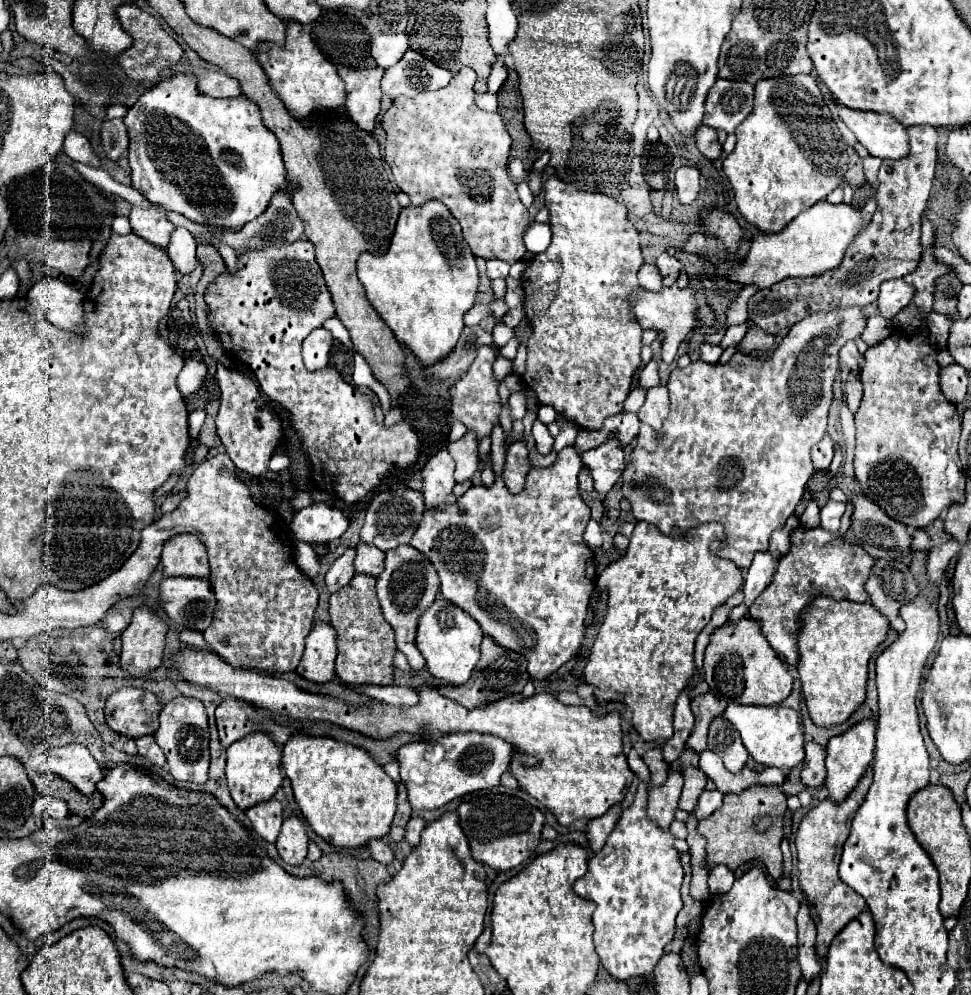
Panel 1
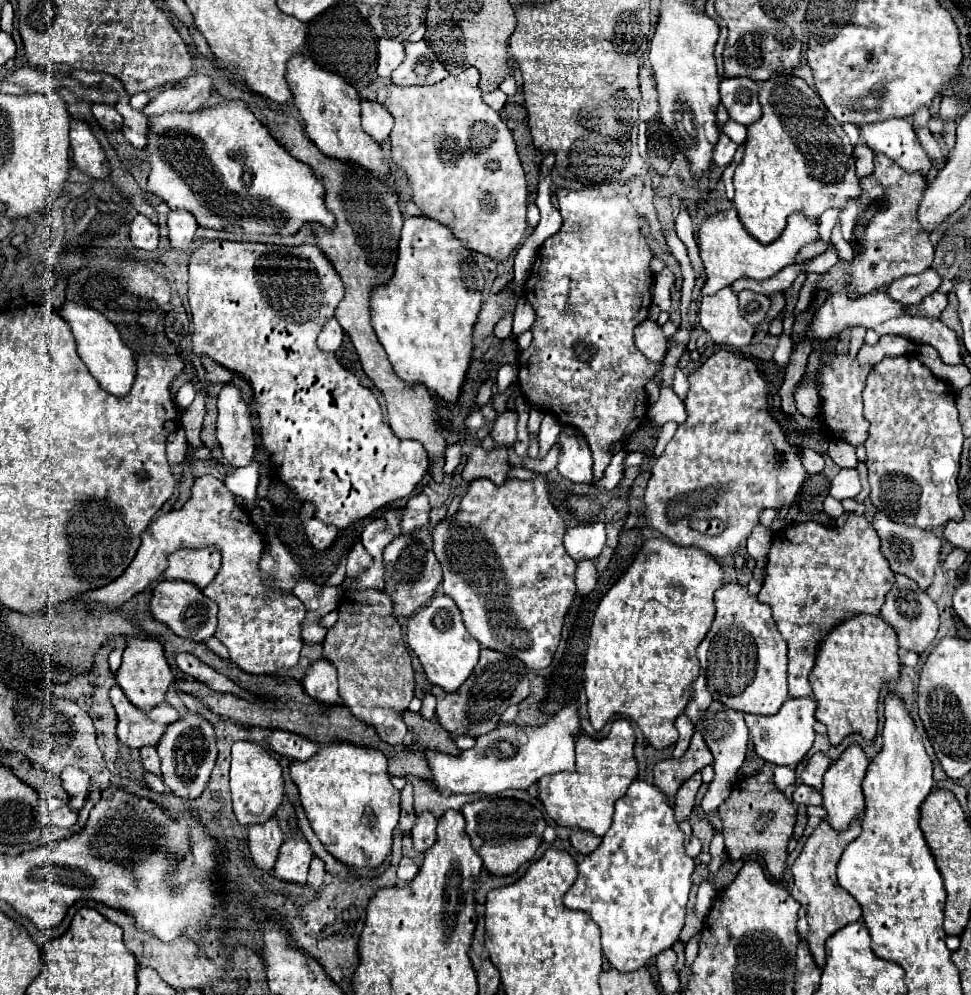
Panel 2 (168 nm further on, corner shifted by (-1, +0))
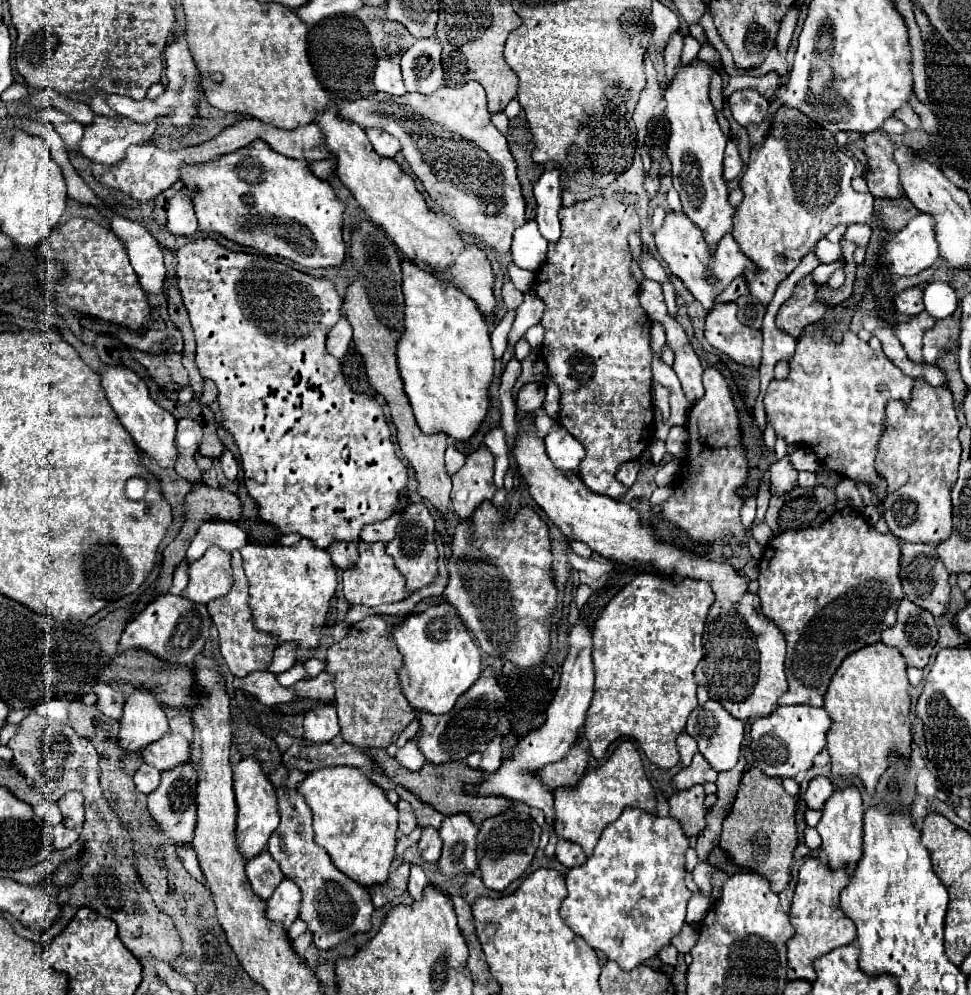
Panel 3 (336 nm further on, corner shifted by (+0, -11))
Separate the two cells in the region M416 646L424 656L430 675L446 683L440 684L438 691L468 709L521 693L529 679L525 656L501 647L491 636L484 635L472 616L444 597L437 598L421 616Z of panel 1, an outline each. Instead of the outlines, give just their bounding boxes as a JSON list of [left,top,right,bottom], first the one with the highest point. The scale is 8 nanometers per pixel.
[[416,597,484,686],[438,635,528,709]]

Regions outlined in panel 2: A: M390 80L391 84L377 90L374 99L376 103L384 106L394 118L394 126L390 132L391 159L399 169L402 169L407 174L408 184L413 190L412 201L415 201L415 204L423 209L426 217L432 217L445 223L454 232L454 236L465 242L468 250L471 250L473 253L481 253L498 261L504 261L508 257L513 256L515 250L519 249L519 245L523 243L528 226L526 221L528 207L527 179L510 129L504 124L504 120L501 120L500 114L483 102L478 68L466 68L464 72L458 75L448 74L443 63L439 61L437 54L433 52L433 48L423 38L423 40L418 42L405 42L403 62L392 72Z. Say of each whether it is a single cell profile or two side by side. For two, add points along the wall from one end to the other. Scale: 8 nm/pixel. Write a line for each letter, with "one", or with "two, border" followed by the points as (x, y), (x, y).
A: two, border (448, 74), (432, 84), (401, 86), (392, 83)

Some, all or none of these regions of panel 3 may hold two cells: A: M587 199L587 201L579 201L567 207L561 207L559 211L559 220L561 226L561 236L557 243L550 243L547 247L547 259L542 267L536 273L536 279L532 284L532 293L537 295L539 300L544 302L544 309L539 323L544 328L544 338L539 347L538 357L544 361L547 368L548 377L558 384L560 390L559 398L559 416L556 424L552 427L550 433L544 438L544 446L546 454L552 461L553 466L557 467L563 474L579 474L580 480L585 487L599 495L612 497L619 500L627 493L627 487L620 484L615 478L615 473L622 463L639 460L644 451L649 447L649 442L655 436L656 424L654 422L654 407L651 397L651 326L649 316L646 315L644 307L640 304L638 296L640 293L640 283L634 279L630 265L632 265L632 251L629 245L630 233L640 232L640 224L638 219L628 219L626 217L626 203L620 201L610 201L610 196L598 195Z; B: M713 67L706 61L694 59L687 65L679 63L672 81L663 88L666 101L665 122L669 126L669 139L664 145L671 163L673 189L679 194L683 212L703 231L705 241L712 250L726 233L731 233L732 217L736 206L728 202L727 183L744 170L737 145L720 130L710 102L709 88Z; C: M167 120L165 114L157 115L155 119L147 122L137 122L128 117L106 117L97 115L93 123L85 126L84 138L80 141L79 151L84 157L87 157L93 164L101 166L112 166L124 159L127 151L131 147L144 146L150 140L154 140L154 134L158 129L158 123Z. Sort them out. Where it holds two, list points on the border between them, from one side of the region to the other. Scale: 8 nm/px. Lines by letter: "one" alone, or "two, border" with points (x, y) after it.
A: two, border (556, 423), (571, 434), (585, 449), (585, 455), (579, 465), (578, 472)
B: two, border (729, 138), (722, 155), (722, 175), (727, 181)
C: one

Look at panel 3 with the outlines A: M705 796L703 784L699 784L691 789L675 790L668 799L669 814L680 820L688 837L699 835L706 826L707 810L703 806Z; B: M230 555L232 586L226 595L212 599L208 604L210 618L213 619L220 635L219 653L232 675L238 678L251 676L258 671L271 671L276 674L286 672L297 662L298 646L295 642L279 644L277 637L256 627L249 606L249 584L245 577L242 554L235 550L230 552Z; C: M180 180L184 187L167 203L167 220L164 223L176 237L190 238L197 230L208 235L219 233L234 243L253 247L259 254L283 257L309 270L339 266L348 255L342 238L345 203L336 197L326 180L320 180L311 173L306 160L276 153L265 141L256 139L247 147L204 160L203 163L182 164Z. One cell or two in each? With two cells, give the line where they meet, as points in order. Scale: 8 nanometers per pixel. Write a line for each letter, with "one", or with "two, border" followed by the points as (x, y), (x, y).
A: one
B: two, border (279, 644), (272, 655), (268, 670)
C: two, border (183, 188), (186, 187), (193, 194), (190, 202), (195, 214), (197, 229)

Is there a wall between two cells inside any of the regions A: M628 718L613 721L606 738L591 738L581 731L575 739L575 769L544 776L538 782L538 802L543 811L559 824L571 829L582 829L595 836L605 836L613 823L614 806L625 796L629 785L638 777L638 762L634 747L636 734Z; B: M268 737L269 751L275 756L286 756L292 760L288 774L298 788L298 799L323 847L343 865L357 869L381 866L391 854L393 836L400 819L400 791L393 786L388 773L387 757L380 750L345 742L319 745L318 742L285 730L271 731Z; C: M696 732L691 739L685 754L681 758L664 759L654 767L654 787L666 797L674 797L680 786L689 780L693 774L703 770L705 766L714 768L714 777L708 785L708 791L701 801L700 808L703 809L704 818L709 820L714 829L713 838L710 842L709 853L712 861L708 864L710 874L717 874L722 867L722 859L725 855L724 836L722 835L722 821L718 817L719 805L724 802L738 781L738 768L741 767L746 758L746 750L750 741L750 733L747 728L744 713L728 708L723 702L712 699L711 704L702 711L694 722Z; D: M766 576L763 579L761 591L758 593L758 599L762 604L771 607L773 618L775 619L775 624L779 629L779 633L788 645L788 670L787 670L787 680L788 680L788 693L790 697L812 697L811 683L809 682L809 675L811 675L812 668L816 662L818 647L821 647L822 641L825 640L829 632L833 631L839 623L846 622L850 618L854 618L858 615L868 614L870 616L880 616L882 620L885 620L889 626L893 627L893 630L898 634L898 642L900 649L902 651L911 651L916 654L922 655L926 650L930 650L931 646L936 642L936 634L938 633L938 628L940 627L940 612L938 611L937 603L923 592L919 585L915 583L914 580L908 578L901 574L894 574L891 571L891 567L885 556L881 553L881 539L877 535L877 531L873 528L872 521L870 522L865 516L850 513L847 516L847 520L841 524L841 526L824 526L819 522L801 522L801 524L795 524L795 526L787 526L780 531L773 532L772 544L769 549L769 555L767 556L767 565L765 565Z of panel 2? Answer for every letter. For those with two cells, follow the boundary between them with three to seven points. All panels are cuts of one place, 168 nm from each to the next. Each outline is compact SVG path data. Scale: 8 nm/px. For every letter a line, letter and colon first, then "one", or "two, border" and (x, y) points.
A: one
B: two, border (322, 745), (311, 757), (302, 761), (292, 761)
C: two, border (696, 731), (701, 733), (708, 750), (712, 754), (712, 765)
D: two, border (896, 575), (880, 607), (880, 615)

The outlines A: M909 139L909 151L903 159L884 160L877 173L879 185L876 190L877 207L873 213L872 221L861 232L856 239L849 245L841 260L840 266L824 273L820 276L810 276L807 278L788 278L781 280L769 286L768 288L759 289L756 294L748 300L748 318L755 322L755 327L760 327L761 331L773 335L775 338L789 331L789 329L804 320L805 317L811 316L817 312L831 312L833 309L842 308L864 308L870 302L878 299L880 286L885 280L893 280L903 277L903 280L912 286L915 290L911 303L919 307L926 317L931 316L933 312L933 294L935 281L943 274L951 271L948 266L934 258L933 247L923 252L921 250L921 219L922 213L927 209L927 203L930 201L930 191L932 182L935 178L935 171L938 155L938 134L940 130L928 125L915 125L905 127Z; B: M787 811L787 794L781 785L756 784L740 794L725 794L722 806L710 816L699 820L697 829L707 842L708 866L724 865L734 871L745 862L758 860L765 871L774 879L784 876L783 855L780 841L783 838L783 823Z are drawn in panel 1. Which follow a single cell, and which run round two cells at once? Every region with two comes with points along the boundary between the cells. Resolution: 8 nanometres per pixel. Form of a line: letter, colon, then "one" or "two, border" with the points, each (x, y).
A: two, border (924, 252), (916, 268), (903, 277)
B: one

